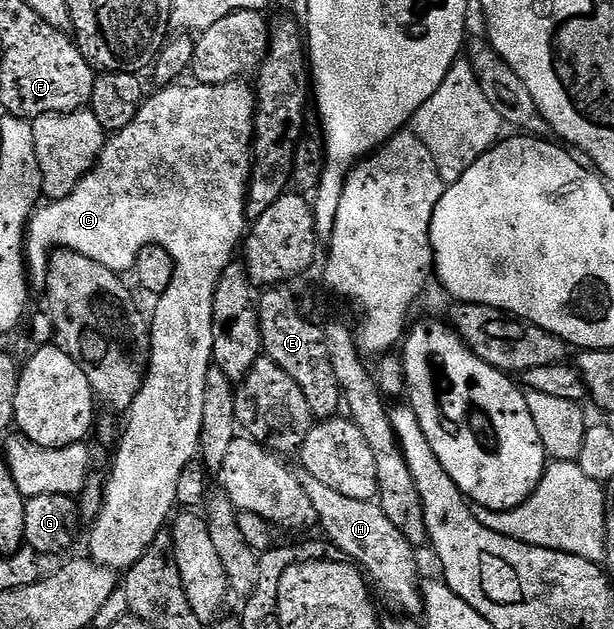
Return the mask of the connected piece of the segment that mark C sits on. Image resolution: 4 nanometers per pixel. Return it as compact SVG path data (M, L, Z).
M224 86L218 90L207 90L203 92L171 92L168 96L160 98L156 104L148 103L140 112L134 122L125 131L118 133L115 140L110 141L109 146L104 147L102 156L99 157L94 169L84 176L72 196L56 199L54 202L47 202L36 211L31 217L31 222L27 227L25 237L25 259L27 271L32 285L46 285L47 274L56 250L66 250L77 254L105 266L109 270L120 274L127 274L134 269L139 262L139 255L147 248L163 248L173 258L175 263L175 282L171 289L161 297L159 304L159 317L150 321L151 329L151 361L147 367L147 375L144 379L141 390L131 409L127 422L127 433L118 441L119 453L115 456L115 466L111 470L111 481L105 484L103 494L103 509L94 521L95 530L91 534L91 556L90 559L100 567L108 571L127 572L130 571L143 556L152 551L155 539L159 536L159 531L168 527L177 505L177 482L181 482L181 474L186 468L192 467L193 461L200 455L199 439L201 438L202 419L204 417L205 388L206 380L213 369L213 300L215 291L219 285L219 280L223 277L223 272L236 259L235 251L240 251L245 240L245 233L248 231L249 217L247 214L247 201L249 199L249 189L251 187L251 169L253 167L253 145L255 142L255 107L257 96L254 91L246 92L240 86Z

